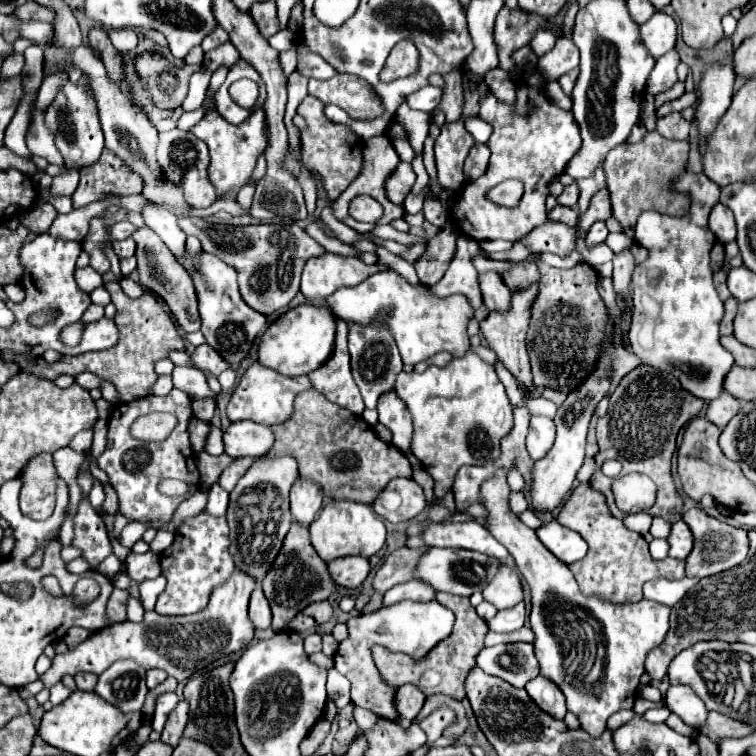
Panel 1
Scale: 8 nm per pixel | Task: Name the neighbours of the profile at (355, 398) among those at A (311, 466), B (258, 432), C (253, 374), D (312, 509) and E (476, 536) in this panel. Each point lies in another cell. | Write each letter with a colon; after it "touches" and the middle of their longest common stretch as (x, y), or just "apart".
A: touches (335, 402)
B: apart
C: touches (309, 381)
D: apart
E: apart

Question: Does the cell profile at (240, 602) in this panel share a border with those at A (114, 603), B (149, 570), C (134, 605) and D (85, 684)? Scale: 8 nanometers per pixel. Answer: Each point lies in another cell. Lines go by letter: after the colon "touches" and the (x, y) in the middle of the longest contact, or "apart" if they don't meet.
A: touches (117, 622)
B: apart
C: touches (137, 621)
D: touches (86, 671)

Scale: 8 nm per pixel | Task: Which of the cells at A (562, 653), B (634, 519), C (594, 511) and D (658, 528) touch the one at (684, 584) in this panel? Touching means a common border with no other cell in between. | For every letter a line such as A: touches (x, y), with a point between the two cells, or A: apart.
A: touches (656, 602)
B: apart
C: touches (658, 578)
D: apart

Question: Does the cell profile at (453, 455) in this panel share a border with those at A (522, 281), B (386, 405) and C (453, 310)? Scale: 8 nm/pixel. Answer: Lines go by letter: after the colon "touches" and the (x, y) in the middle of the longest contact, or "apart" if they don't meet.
A: apart
B: touches (410, 415)
C: touches (463, 355)

